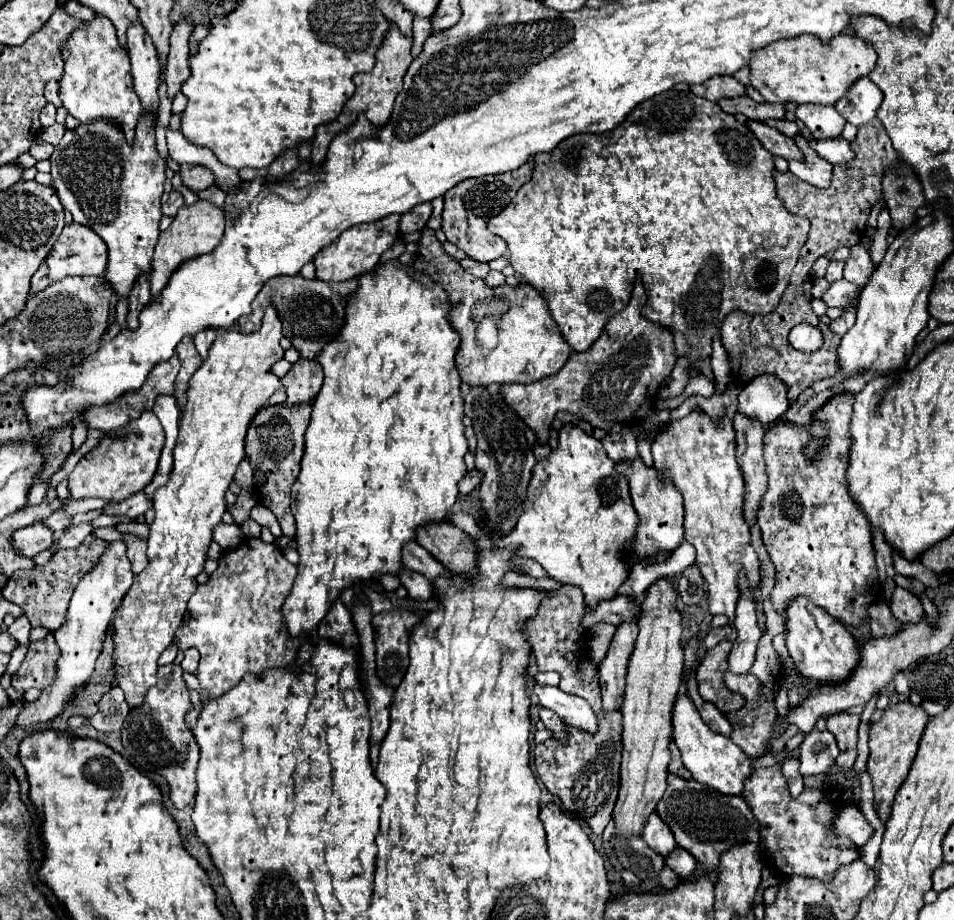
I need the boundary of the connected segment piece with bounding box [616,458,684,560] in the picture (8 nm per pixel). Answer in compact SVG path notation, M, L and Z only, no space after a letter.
M636 458L630 462L618 462L616 470L628 478L632 502L640 518L636 538L634 538L634 550L636 550L638 560L676 550L680 542L684 540L682 494L676 490L676 486L670 480L660 476L660 472L654 466L646 466L642 458Z

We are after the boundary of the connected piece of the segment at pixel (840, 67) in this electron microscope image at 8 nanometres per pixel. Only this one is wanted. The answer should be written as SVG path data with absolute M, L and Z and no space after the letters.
M802 34L758 48L748 66L752 86L770 104L836 104L858 78L870 74L876 60L873 47L856 36L838 34L826 44L816 36Z

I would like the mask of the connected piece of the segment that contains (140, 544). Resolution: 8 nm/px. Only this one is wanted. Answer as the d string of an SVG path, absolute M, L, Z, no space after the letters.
M122 534L124 536L124 544L128 548L128 558L132 562L132 572L138 574L140 570L144 570L148 566L148 556L146 556L146 540L136 536L136 534Z

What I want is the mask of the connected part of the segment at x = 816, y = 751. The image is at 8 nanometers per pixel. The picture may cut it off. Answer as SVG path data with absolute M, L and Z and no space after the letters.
M814 730L812 734L806 734L800 744L800 774L802 776L816 776L826 774L830 766L836 762L836 756L840 754L836 740L832 734Z

